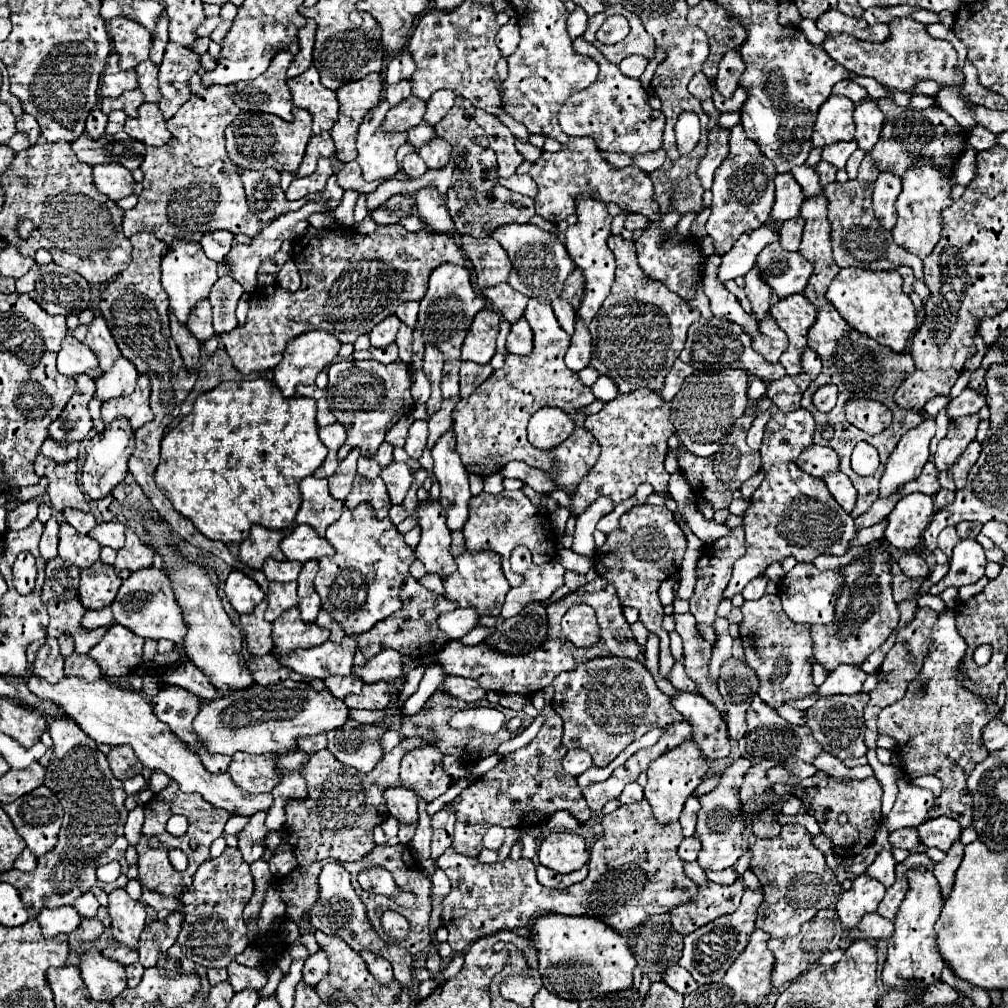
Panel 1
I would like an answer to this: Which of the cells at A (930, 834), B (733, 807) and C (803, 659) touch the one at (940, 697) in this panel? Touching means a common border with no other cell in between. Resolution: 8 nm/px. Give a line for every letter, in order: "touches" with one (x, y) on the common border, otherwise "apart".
A: touches (950, 817)
B: apart
C: apart

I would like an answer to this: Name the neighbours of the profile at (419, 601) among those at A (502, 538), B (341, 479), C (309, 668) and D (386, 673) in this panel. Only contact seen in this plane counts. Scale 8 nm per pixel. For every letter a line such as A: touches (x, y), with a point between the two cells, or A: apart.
A: apart
B: apart
C: touches (356, 642)
D: touches (387, 648)

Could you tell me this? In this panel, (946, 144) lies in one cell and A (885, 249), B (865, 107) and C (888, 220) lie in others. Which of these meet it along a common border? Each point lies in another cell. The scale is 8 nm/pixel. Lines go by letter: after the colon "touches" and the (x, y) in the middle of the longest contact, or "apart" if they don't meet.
A: touches (874, 161)
B: touches (882, 124)
C: touches (890, 172)

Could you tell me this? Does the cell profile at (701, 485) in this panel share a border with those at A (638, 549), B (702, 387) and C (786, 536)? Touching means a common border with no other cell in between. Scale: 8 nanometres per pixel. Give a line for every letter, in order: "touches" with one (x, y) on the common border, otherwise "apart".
A: apart
B: touches (720, 444)
C: touches (760, 459)

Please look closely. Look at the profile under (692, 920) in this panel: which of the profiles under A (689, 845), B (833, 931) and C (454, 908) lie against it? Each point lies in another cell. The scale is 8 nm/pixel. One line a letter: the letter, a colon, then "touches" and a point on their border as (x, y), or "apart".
A: apart
B: apart
C: touches (687, 901)

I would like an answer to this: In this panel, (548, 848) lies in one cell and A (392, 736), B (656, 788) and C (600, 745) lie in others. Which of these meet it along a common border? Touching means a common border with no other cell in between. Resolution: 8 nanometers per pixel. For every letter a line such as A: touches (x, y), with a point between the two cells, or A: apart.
A: apart
B: apart
C: apart

